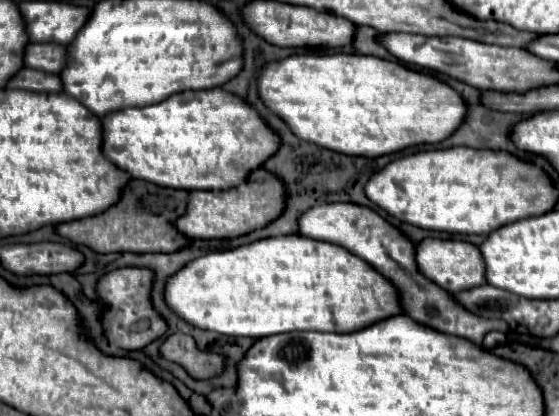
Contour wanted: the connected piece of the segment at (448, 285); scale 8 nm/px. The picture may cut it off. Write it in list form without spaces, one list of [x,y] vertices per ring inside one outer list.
[[[423,239],[417,245],[417,265],[421,273],[425,273],[431,281],[451,293],[485,285],[485,267],[481,267],[481,251],[477,251],[477,245],[471,245],[467,241]]]

